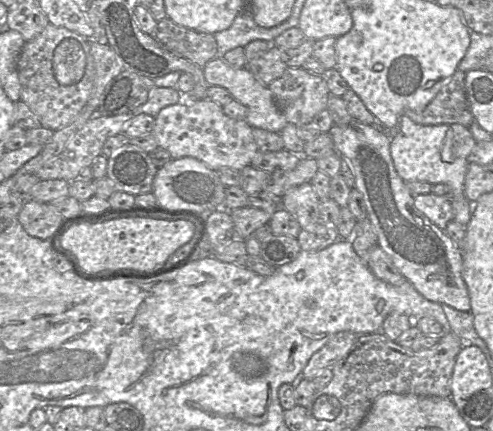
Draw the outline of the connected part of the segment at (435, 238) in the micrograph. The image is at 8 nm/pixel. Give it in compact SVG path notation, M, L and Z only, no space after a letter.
M353 120L345 126L334 125L328 134L331 135L335 150L348 162L355 176L355 188L363 196L368 218L378 238L378 246L391 258L399 272L427 300L459 311L471 311L470 296L462 277L462 252L442 229L416 209L414 196L395 169L390 152L391 138L386 130Z

